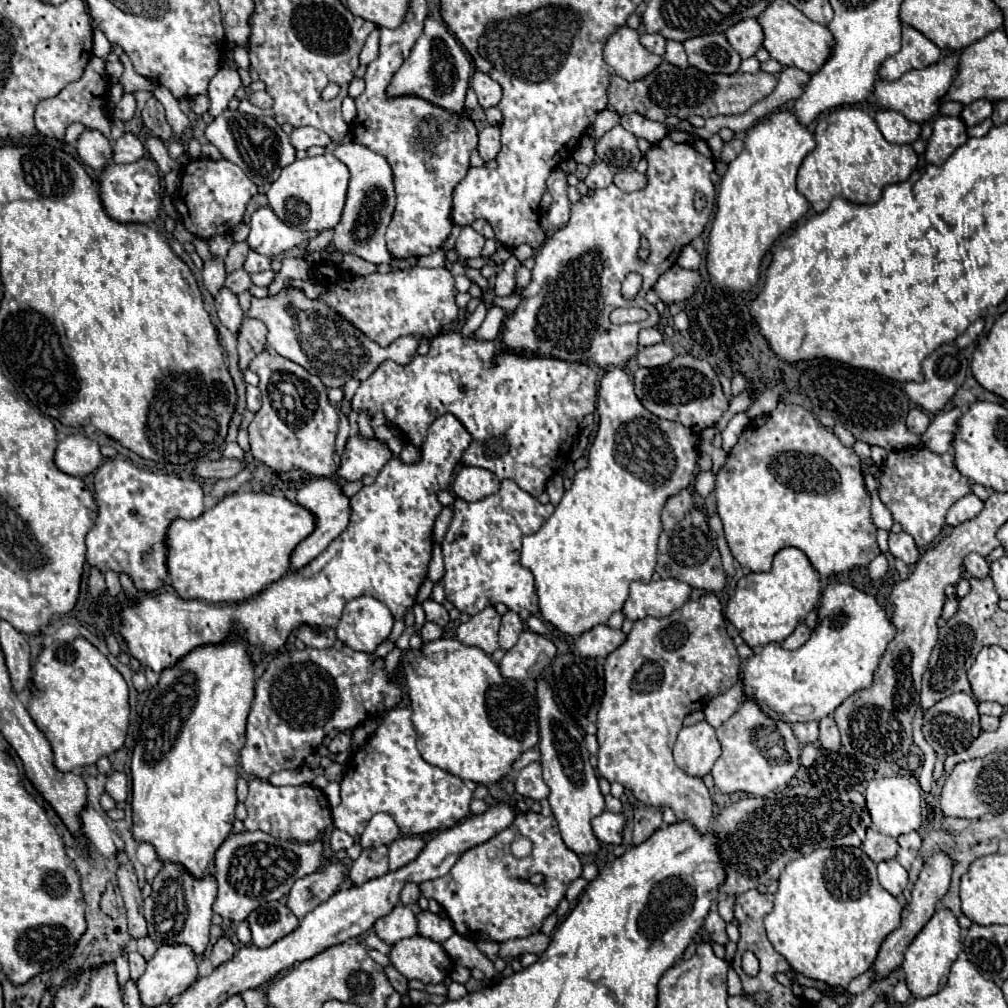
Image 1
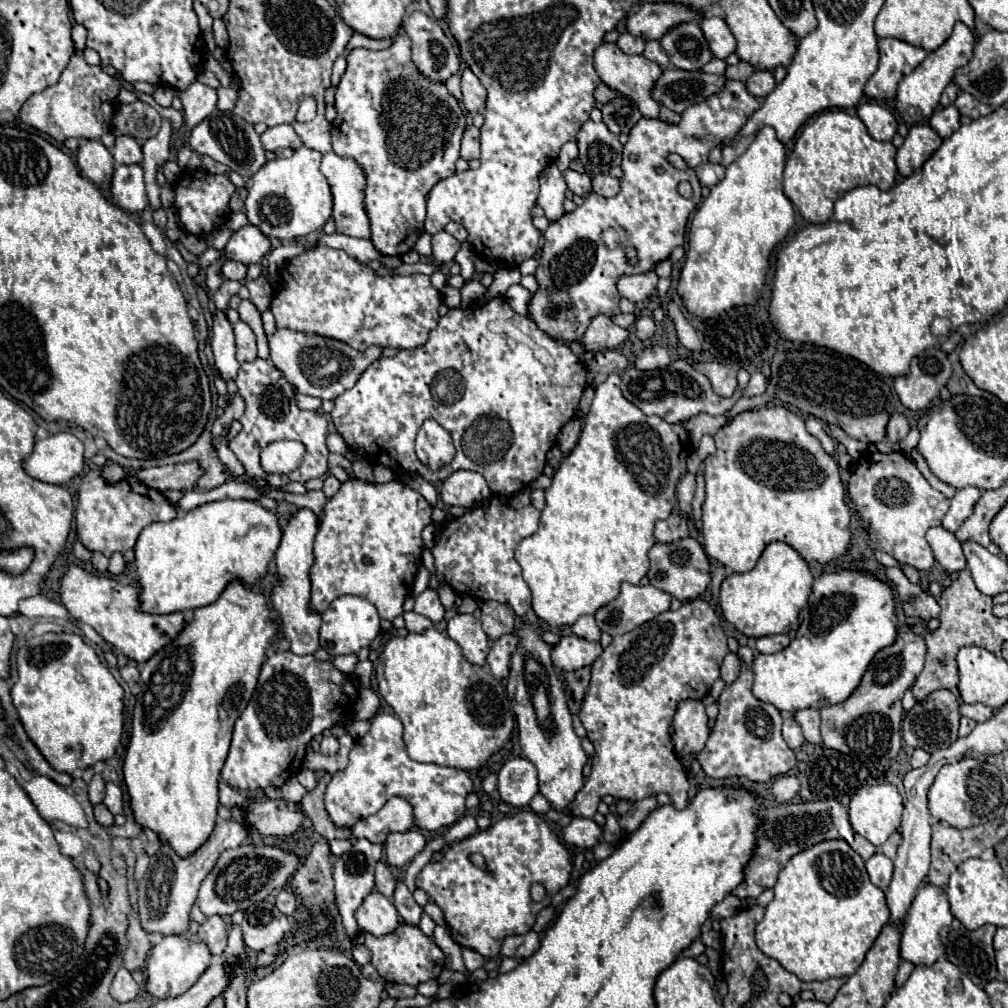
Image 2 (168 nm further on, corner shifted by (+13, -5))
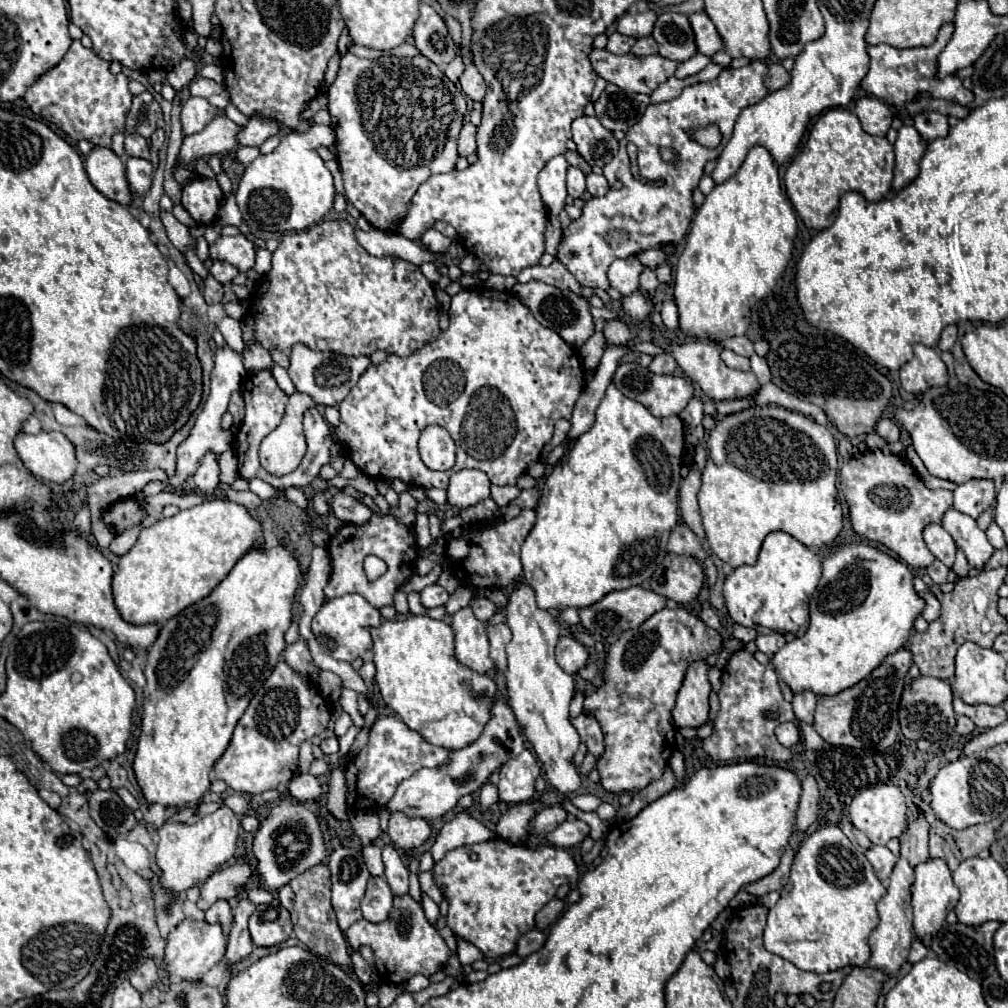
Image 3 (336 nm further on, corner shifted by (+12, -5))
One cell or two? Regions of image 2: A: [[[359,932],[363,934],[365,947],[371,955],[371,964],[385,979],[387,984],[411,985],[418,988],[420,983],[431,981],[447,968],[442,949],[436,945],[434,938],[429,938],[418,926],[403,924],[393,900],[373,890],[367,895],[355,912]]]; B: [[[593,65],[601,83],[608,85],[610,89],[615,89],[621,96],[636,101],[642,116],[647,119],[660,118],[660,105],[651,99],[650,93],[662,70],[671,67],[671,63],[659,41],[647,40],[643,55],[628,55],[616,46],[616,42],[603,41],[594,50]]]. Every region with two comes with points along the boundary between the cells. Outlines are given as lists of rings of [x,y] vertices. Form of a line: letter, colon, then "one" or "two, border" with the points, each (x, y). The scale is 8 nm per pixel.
A: two, border (402, 923), (388, 934), (380, 936), (369, 933), (363, 934)
B: two, border (643, 53), (647, 58), (653, 60), (661, 70)

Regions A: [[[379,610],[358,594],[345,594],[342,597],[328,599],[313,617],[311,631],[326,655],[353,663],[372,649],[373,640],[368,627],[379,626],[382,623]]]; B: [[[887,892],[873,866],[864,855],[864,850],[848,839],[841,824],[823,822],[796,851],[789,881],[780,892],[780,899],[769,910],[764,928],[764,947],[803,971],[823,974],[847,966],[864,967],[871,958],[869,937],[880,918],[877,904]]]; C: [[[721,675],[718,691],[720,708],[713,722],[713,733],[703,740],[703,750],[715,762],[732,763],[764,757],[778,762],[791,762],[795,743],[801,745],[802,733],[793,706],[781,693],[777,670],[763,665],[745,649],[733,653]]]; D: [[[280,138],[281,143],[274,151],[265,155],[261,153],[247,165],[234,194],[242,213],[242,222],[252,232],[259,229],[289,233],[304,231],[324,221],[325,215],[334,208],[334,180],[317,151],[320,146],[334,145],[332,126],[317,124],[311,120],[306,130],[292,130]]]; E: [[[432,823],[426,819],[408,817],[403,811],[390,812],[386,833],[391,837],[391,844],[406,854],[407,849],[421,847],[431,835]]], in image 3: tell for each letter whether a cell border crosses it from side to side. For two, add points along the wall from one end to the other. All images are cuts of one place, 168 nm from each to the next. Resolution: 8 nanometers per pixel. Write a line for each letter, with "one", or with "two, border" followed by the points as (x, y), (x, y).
A: one
B: one
C: two, border (795, 720), (781, 722), (773, 732), (776, 738), (791, 750)
D: one
E: one

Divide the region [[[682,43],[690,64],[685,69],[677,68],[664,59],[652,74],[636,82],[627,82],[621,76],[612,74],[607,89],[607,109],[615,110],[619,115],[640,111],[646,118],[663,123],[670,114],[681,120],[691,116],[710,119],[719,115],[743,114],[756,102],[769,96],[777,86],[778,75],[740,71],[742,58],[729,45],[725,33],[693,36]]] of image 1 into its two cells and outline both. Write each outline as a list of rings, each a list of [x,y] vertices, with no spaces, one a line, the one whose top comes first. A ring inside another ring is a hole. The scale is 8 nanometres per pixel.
[[[725,33],[693,36],[682,43],[688,63],[701,72],[729,75],[740,71],[742,58],[729,45]]]
[[[664,59],[652,74],[636,82],[627,82],[621,76],[612,74],[607,89],[607,109],[615,110],[619,115],[640,111],[646,118],[663,123],[670,114],[675,114],[681,120],[691,116],[710,119],[719,115],[737,115],[747,112],[756,102],[769,96],[777,86],[777,81],[778,75],[768,72],[751,74],[737,71],[729,75],[706,73],[692,66],[677,68]]]

